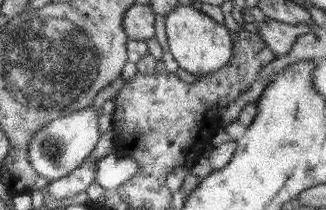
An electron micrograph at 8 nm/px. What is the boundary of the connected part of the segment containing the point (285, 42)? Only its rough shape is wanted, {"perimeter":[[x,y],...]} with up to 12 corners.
{"perimeter":[[256,22],[259,37],[277,56],[289,54],[305,23]]}

